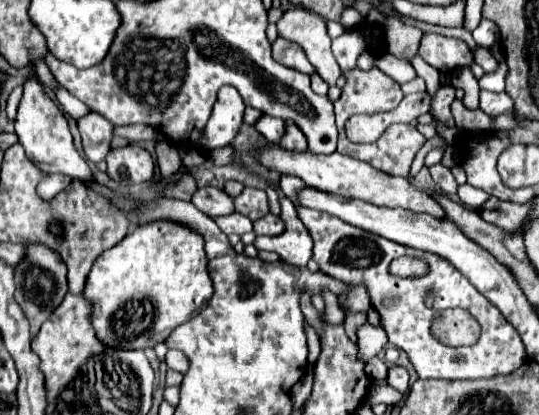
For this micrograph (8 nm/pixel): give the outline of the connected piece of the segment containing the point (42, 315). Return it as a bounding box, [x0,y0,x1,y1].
[16,245,68,337]

